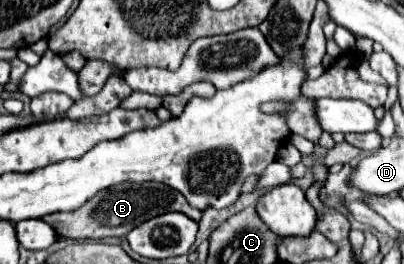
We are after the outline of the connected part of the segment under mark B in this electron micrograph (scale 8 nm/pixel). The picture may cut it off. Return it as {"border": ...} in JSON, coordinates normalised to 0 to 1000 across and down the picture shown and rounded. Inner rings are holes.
{"border":[[[361,686],[361,693],[277,701],[262,723],[238,731],[203,784],[193,784],[183,799],[163,799],[163,807],[114,814],[109,837],[119,852],[129,852],[129,867],[139,875],[144,898],[163,898],[163,905],[183,905],[183,913],[208,913],[208,905],[248,913],[262,898],[312,898],[347,845],[356,845],[396,807],[416,807],[416,799],[450,799],[480,837],[495,837],[495,814],[500,814],[485,784],[465,777],[465,761],[455,754],[455,739],[446,739],[446,723],[436,723],[406,693]]]}

